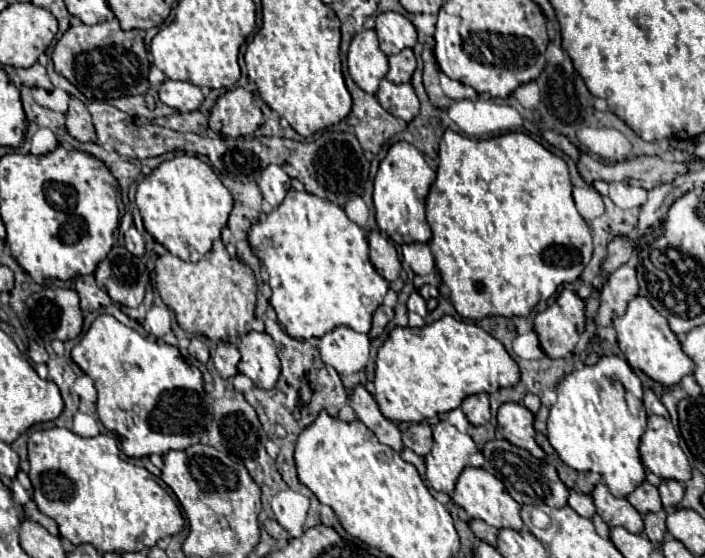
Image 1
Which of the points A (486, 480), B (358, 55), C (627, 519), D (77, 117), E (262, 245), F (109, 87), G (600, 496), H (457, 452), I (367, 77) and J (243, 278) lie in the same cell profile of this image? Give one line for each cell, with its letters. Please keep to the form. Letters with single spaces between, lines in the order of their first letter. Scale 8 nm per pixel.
A
B I
C G
D
E
F
H
J

